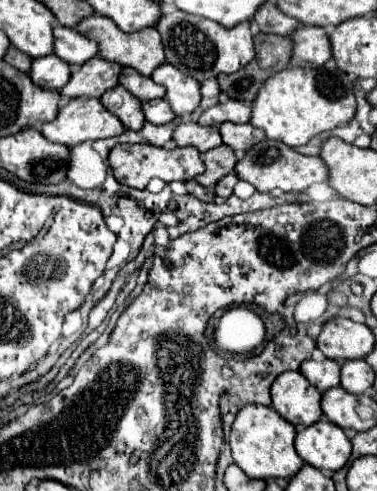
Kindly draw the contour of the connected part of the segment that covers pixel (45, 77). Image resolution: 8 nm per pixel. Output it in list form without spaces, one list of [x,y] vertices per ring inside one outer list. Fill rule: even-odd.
[[[50,54],[44,58],[36,58],[30,68],[30,78],[40,88],[62,88],[70,80],[72,68],[70,64],[62,64],[58,56]]]

